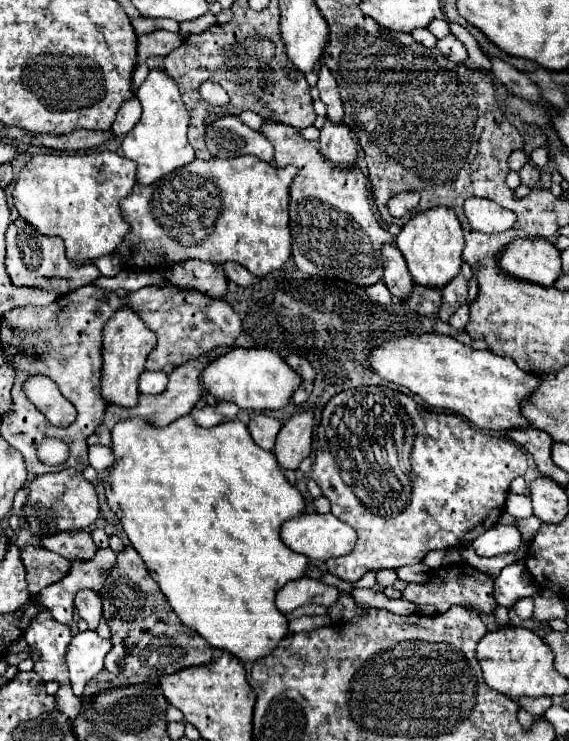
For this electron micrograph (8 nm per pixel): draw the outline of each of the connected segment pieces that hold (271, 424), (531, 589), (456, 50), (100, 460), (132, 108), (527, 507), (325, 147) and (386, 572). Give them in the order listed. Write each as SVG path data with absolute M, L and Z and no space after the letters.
M264 413L252 415L252 419L248 423L248 431L250 431L254 443L260 445L266 451L274 449L274 441L276 441L276 435L278 435L280 427L282 427L282 423L278 419L268 417Z
M524 563L508 565L496 577L496 603L506 609L512 609L518 599L532 597L536 591L536 581L528 575Z
M452 33L446 35L444 39L438 39L436 47L444 53L444 57L448 57L448 59L454 61L454 63L464 63L464 61L468 59L468 53L466 53L464 45L462 45Z
M90 447L88 457L90 457L90 465L92 465L98 473L106 471L106 469L114 463L112 449L110 449L110 447Z
M134 97L130 101L126 101L120 109L120 113L116 115L116 121L112 123L110 131L114 137L124 137L128 131L132 131L132 127L140 121L140 115L142 115L142 107L140 107L140 101Z
M508 495L506 501L506 511L510 511L510 515L516 517L530 517L532 515L532 503L528 495Z
M326 117L326 123L320 131L320 147L322 155L336 165L354 165L356 163L356 141L350 129L344 123L332 123Z
M383 569L376 573L377 583L384 588L392 586L396 579L397 573L393 569Z

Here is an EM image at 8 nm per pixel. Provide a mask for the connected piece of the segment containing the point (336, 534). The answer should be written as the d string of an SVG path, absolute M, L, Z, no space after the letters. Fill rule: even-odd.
M300 513L300 515L284 521L280 529L282 529L280 539L286 547L290 547L296 553L306 555L308 559L318 559L318 561L328 561L332 557L348 555L348 551L352 551L356 539L358 539L356 531L350 525L346 525L344 521L336 519L332 513L328 513L328 515Z

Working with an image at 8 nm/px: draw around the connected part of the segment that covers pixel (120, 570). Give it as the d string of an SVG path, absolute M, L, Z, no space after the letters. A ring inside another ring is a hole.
M126 547L122 553L118 553L118 561L108 575L100 597L114 643L112 651L106 655L106 669L110 673L158 679L160 675L170 675L186 667L208 665L216 659L216 649L206 643L202 635L180 623L168 599L164 599L158 583L148 575L144 561L132 547Z

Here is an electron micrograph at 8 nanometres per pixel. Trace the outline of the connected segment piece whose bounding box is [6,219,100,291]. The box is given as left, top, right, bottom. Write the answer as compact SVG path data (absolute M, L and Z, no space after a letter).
M16 219L6 231L6 273L18 287L40 287L40 289L74 289L90 285L100 273L92 263L74 267L64 255L64 243L58 237L44 237L36 233L28 223Z

